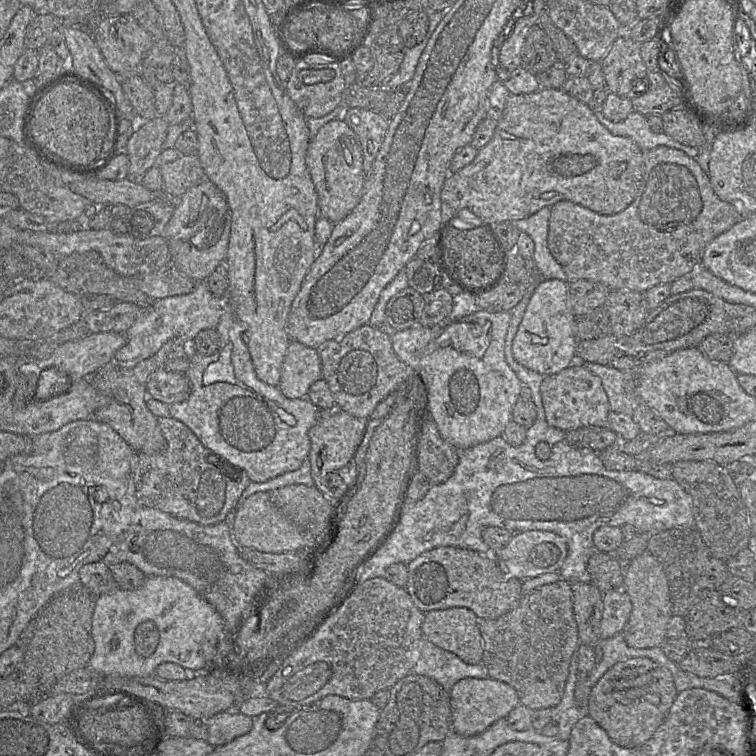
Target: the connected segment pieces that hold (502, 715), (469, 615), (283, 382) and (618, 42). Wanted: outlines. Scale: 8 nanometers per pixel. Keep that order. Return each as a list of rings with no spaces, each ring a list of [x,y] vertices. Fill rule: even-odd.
[[[490,677],[485,679],[464,678],[458,681],[450,691],[450,698],[451,729],[465,737],[481,734],[497,720],[505,719],[520,704],[519,696],[512,686]]]
[[[452,607],[445,610],[426,612],[421,629],[426,639],[437,647],[455,654],[465,663],[470,665],[482,663],[483,638],[480,634],[478,617],[470,609]]]
[[[291,340],[283,361],[278,387],[291,399],[307,397],[310,386],[322,376],[319,350]]]
[[[626,32],[616,38],[600,62],[610,93],[632,99],[635,97],[633,82],[645,78],[648,81],[648,70],[640,55],[640,44]]]

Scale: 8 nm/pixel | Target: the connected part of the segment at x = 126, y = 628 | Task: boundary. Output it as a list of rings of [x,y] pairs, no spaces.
[[[146,576],[143,585],[136,590],[124,590],[118,587],[114,591],[97,596],[92,615],[91,633],[94,640],[95,649],[88,663],[89,667],[106,674],[126,677],[146,677],[154,675],[155,669],[164,662],[176,663],[185,669],[192,670],[193,673],[202,673],[207,671],[217,657],[221,657],[225,654],[227,648],[227,637],[230,632],[227,629],[222,616],[212,605],[202,598],[192,586],[176,577]]]

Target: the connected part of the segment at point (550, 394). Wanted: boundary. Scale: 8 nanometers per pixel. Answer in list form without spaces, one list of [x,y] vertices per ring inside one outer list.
[[[575,361],[561,372],[545,376],[541,384],[541,397],[546,420],[552,427],[565,432],[582,427],[608,428],[611,412],[608,396],[601,378],[591,373],[583,361]]]

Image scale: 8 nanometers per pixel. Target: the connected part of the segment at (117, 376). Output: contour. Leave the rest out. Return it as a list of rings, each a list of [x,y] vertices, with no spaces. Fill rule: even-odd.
[[[178,340],[167,341],[152,357],[141,360],[133,366],[120,366],[112,361],[90,376],[90,382],[96,390],[109,398],[109,403],[98,409],[93,418],[111,426],[137,453],[158,454],[167,448],[167,441],[162,434],[157,417],[149,410],[146,401],[148,399],[147,380],[150,375],[161,368],[166,362],[171,349],[178,344]]]

